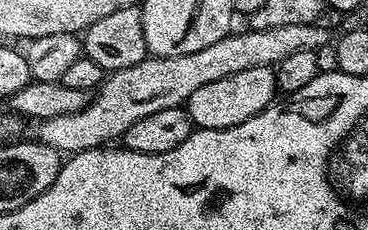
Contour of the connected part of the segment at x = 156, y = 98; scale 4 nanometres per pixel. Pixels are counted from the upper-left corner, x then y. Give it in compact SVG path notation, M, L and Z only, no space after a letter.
M318 23L280 25L276 29L246 29L243 35L231 33L216 41L216 45L208 45L208 49L196 49L196 53L184 53L180 57L148 57L140 61L140 65L107 74L83 111L41 120L37 124L37 142L55 147L59 153L93 151L109 144L113 135L125 136L126 130L136 125L140 117L160 113L160 109L183 106L196 89L209 85L211 81L232 77L232 73L240 73L243 69L274 67L292 53L317 51L331 39L332 35Z

